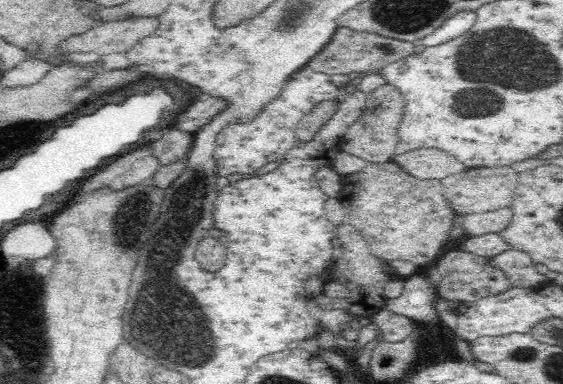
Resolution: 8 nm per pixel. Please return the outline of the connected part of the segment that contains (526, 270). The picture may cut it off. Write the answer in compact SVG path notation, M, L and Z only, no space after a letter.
M511 248L494 256L492 262L503 270L509 286L530 287L547 281L544 274L535 271L535 263L525 252Z

